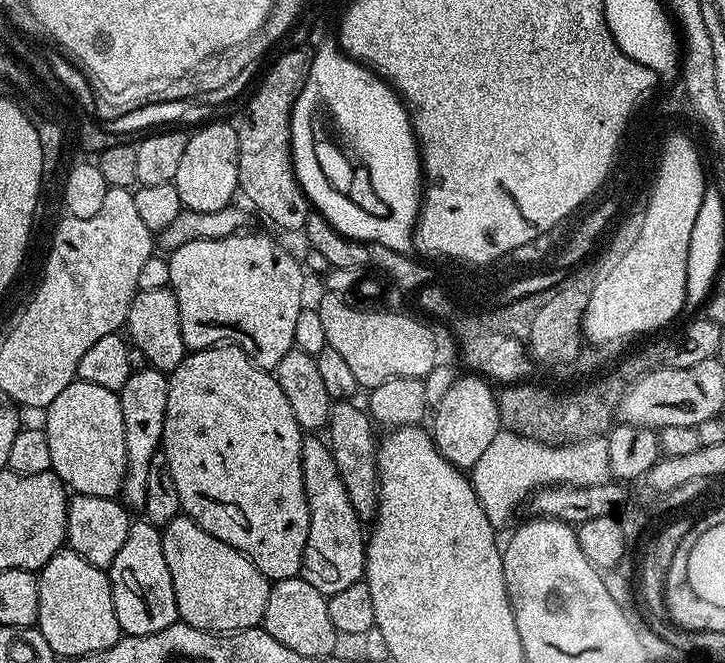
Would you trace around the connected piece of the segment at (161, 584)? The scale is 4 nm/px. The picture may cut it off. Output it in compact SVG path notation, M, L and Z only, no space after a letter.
M133 519L126 542L122 542L122 550L118 550L111 568L107 569L108 580L112 584L114 614L125 636L154 634L177 623L174 582L170 582L170 570L166 567L166 554L162 554L160 534L161 529L149 520Z

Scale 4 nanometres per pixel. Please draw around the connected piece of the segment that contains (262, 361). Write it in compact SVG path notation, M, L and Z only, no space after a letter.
M239 231L226 238L210 238L209 240L199 240L198 242L186 242L186 246L171 249L170 255L167 257L167 262L170 266L168 287L178 298L178 314L182 322L182 340L185 349L195 350L198 348L213 348L219 344L233 344L241 348L260 368L275 370L278 362L282 362L282 358L286 358L286 354L294 347L294 326L298 322L300 309L305 307L306 304L306 300L304 300L304 276L306 277L306 272L301 261L297 257L295 260L278 241L271 240L264 232L247 232Z

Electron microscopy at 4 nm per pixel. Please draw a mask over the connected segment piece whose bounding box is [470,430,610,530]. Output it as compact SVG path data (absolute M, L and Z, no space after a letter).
M502 430L470 469L470 479L478 502L482 502L482 510L486 510L486 518L490 518L490 526L503 530L511 522L516 507L539 489L553 484L581 488L609 483L608 441L604 436L595 436L593 440L579 440L573 444L544 444L517 432Z

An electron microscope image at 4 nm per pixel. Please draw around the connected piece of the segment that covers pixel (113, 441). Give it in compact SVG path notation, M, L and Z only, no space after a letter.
M73 380L54 402L46 409L48 417L42 421L46 438L50 442L51 471L73 493L82 496L111 496L121 495L124 486L124 475L128 469L126 454L126 430L122 426L122 406L119 395L106 386L94 386L85 380Z

